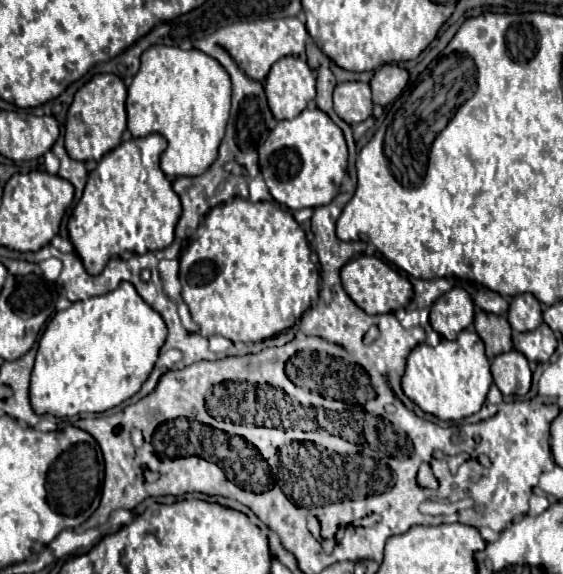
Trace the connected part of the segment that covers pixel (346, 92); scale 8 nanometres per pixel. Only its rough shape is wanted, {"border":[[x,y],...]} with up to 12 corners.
{"border":[[338,84],[334,110],[348,124],[372,114],[370,86]]}

